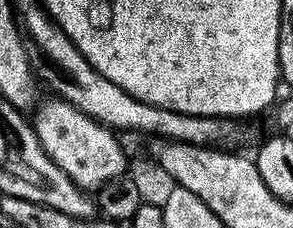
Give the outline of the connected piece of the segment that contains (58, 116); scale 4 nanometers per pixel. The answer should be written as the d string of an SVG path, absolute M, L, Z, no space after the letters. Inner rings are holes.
M52 97L49 103L41 102L38 107L40 120L35 120L34 130L42 149L78 185L81 191L95 193L106 181L121 178L125 174L124 166L128 159L124 156L124 147L119 143L117 132L94 121L74 105L59 97Z

